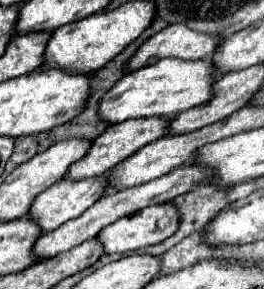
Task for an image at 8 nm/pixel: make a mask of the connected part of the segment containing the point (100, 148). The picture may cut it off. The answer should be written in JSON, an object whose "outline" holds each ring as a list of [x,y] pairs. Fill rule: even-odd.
{"outline":[[[150,116],[150,118],[138,118],[138,120],[126,120],[122,124],[114,124],[110,126],[104,134],[100,134],[98,138],[94,138],[90,152],[76,164],[70,166],[66,178],[72,180],[82,180],[82,178],[92,178],[92,176],[100,176],[106,174],[110,168],[114,168],[116,164],[120,164],[122,160],[130,158],[134,152],[138,152],[142,146],[166,136],[166,124],[170,124],[170,118],[162,118],[162,116]]]}

